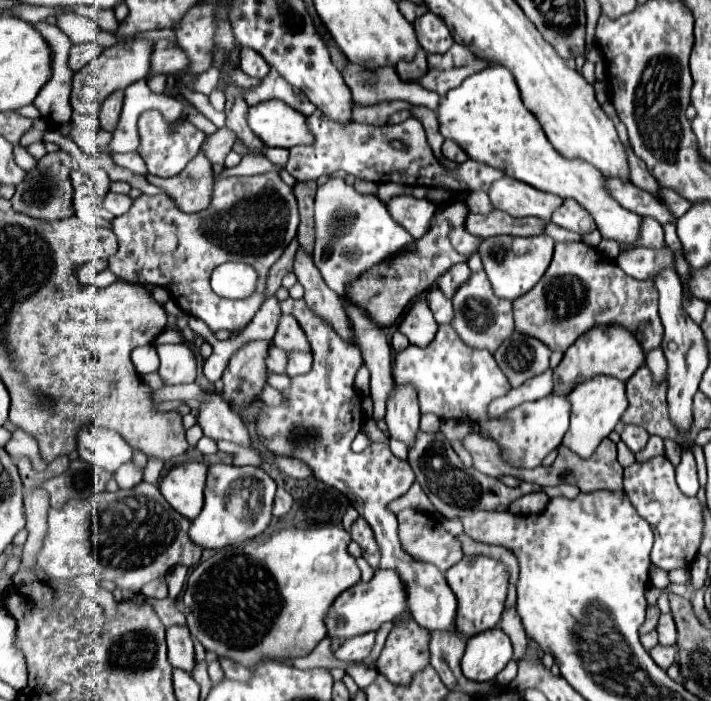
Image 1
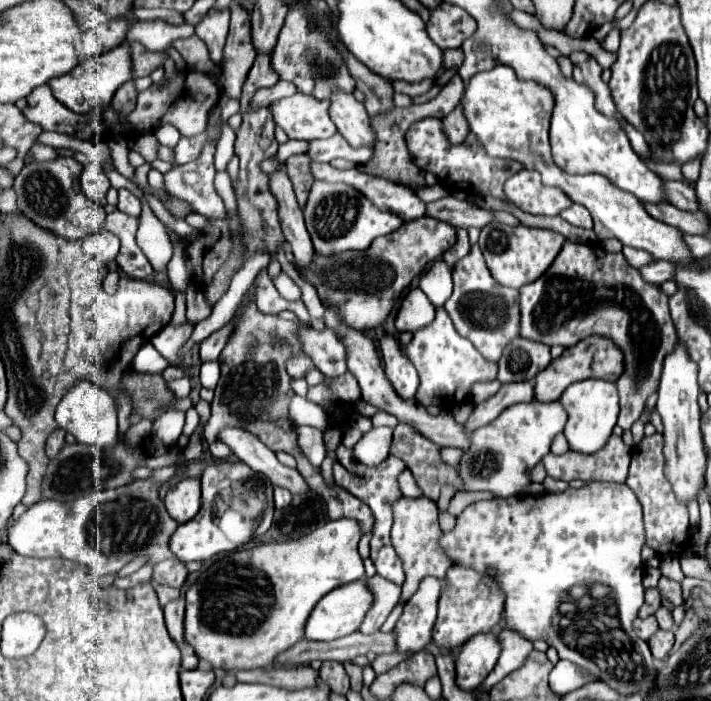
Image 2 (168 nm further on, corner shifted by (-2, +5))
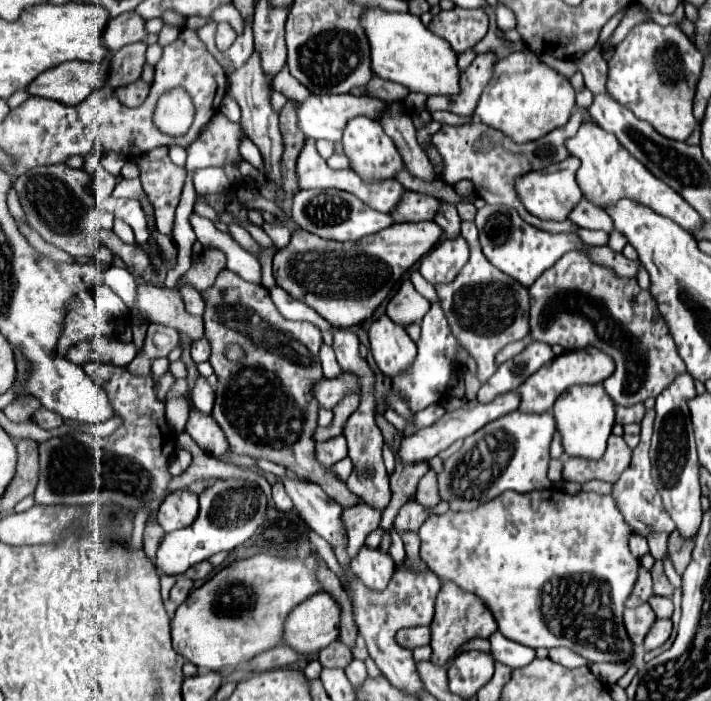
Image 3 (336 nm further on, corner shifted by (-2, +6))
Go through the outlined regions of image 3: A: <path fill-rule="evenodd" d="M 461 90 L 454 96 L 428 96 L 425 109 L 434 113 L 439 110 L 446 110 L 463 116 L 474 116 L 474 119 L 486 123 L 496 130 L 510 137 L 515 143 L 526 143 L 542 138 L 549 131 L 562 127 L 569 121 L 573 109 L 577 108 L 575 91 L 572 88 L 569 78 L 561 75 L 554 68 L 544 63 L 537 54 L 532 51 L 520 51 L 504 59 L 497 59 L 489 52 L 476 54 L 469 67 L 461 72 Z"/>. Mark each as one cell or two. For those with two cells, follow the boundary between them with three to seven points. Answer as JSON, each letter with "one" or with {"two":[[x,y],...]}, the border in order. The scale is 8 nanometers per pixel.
{"A":{"two":[[497,59],[493,64],[489,81],[479,94],[473,115]]}}

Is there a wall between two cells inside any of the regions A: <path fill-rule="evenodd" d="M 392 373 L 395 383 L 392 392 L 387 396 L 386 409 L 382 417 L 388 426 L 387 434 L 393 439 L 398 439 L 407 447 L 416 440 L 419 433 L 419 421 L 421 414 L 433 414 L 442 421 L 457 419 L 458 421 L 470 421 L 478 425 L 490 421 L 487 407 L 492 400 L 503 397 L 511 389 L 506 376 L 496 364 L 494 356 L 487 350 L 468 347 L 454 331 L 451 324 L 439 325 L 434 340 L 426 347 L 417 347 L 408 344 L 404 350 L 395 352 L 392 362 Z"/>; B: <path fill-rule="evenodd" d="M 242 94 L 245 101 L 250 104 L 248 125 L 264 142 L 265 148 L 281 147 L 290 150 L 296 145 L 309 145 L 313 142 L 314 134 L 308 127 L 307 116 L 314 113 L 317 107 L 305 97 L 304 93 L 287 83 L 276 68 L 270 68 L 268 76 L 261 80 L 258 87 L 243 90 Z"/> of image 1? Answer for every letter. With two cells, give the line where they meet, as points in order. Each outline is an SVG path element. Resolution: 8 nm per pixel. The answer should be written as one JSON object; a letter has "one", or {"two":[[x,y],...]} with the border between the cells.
{"A":{"two":[[395,382],[410,382],[414,386],[417,392],[418,409],[421,413]]},"B":{"two":[[250,105],[269,97],[275,97],[283,100],[306,116]]}}

